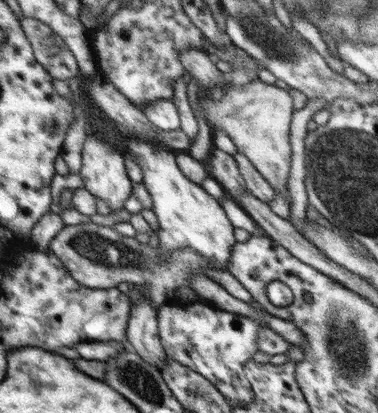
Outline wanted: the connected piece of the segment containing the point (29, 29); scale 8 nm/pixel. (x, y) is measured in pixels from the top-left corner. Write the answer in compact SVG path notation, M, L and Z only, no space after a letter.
M26 17L23 18L23 28L30 38L32 48L35 48L36 57L48 73L63 81L79 77L77 61L54 30L39 20Z

